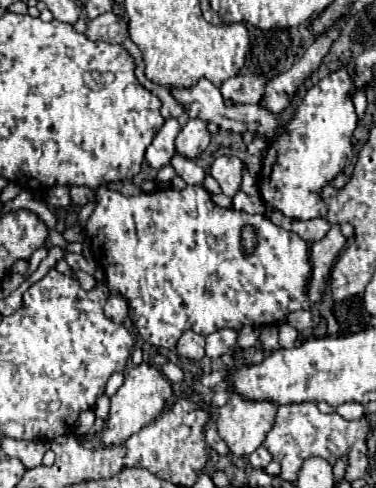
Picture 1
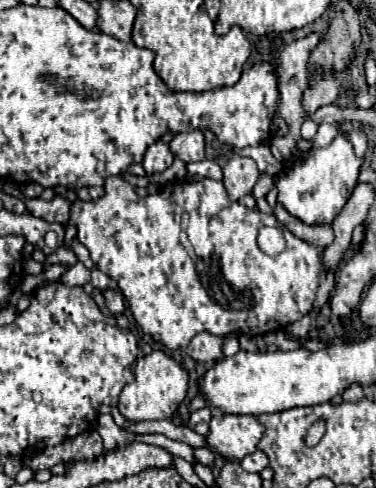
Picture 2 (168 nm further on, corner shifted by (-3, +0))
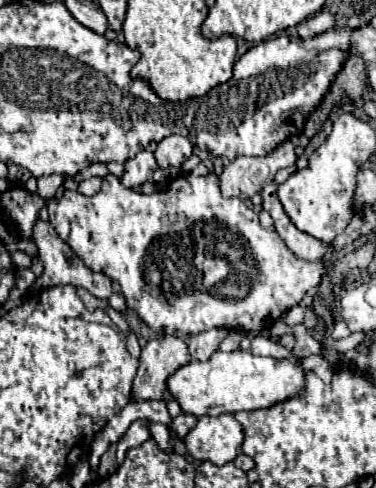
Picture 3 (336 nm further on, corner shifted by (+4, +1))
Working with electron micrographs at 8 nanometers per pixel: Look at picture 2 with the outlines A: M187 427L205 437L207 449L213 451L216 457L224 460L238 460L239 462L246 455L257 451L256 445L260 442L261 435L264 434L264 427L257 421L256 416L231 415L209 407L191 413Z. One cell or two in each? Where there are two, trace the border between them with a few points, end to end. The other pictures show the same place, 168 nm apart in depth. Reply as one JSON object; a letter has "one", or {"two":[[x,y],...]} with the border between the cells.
{"A":{"two":[[212,409],[210,411],[206,437]]}}

